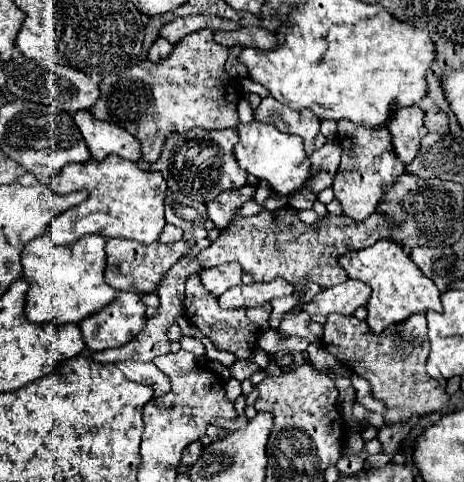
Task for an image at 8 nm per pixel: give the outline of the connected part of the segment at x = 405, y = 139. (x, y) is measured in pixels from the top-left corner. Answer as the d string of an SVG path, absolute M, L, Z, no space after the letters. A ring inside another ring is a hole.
M413 105L395 109L391 119L387 121L395 155L403 163L411 163L415 159L415 155L419 153L419 143L427 135L427 129L423 127L423 117L425 113L417 105Z

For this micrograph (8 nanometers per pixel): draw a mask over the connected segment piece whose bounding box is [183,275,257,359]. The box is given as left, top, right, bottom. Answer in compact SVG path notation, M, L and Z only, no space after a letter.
M191 275L187 277L187 291L185 291L185 299L183 299L183 307L185 307L185 317L191 319L213 343L219 351L229 351L233 353L237 359L249 359L251 351L257 347L257 327L255 323L251 323L245 315L245 308L239 309L221 309L217 305L217 297L213 293L209 293L201 283L199 283L199 275Z

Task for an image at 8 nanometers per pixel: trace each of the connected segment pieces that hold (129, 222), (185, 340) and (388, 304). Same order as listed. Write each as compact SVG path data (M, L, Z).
M111 155L105 161L91 159L87 163L65 165L63 171L53 177L51 189L55 193L69 193L79 189L89 191L89 197L83 203L51 221L49 235L57 245L71 245L83 235L91 233L107 239L123 237L149 245L159 239L159 233L165 227L163 201L169 191L167 183L159 171L143 171L133 161Z
M183 336L179 343L183 350L193 353L195 357L199 358L200 356L206 355L204 345L193 337Z
M381 239L379 243L363 251L345 253L339 265L345 269L349 279L363 281L371 287L371 297L365 307L367 307L367 325L375 333L381 333L385 327L401 323L415 313L425 313L429 309L441 311L441 291L429 277L423 277L421 269L415 267L415 263L411 263L409 253L399 243Z

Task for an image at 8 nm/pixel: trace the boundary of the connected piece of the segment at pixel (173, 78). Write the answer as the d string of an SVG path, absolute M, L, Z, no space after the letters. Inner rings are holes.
M211 29L195 31L189 37L183 37L183 41L179 41L179 45L175 45L173 51L159 63L151 63L149 59L145 59L141 63L127 67L123 73L105 77L99 83L99 89L101 89L99 101L87 111L93 113L101 121L111 121L113 125L123 125L123 129L127 129L129 133L133 133L133 137L139 139L141 153L143 153L141 159L147 163L155 163L159 159L159 153L163 151L165 139L175 133L183 135L197 127L207 129L207 131L227 129L227 127L235 127L239 123L237 109L235 109L239 93L235 91L235 83L223 71L225 59L227 59L227 47L217 45L211 39Z

